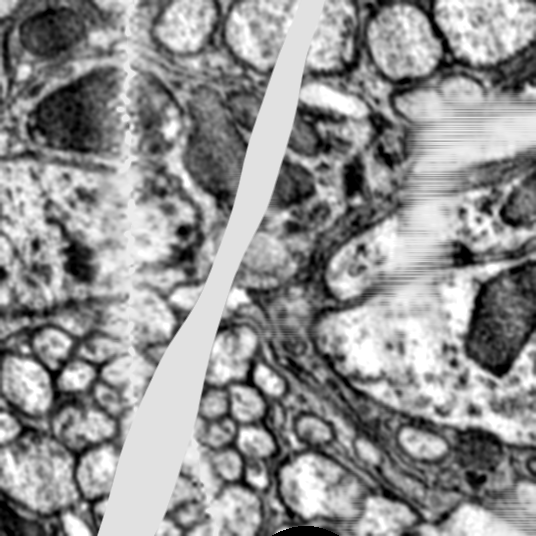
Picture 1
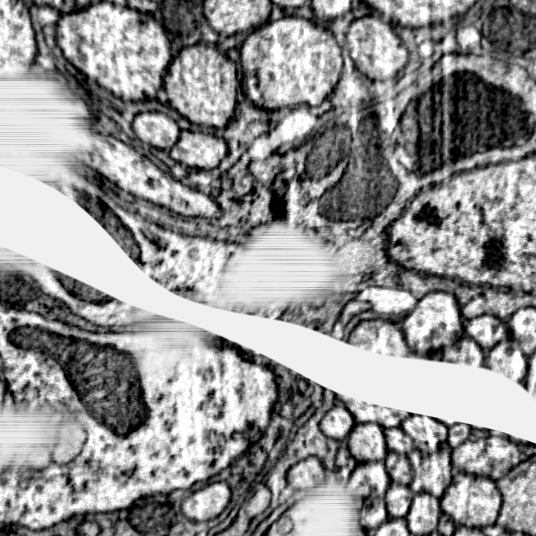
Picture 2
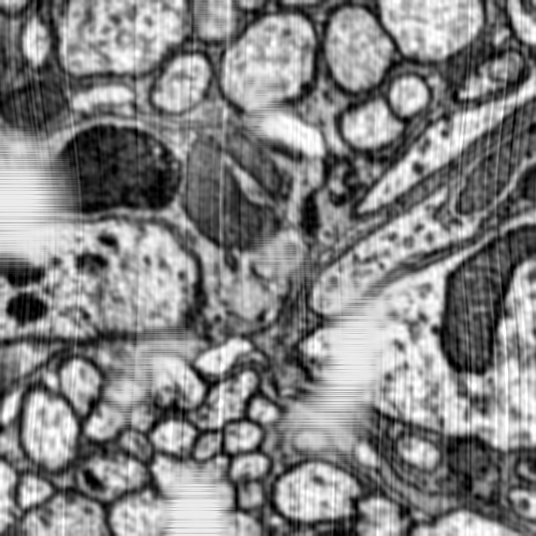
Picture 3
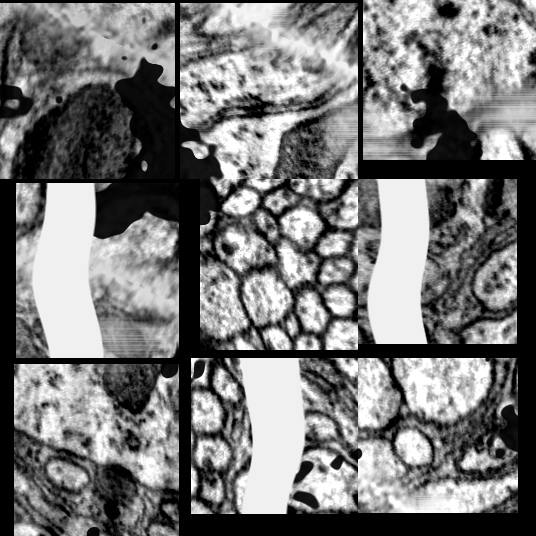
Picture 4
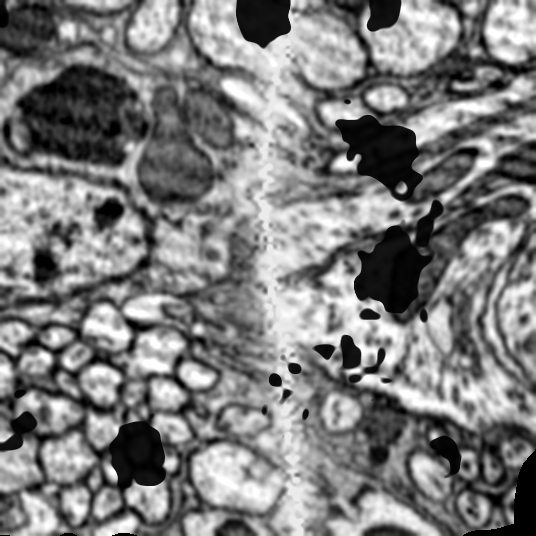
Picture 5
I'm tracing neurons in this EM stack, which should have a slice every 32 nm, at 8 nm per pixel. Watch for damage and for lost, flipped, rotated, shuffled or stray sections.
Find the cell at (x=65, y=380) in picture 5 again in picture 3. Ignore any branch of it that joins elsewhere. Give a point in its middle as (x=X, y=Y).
(x=133, y=442)

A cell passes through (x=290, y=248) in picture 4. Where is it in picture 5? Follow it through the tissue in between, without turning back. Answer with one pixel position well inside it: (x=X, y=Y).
(x=103, y=428)

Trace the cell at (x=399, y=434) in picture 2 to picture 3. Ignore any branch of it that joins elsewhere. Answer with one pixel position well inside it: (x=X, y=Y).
(x=209, y=445)

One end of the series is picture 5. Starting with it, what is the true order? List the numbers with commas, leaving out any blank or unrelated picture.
5, 2, 1, 4, 3

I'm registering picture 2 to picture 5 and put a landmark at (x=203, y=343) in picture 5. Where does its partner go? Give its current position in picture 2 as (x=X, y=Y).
(x=321, y=393)

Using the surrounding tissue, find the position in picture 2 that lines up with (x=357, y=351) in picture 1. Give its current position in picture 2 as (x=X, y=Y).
(x=250, y=406)

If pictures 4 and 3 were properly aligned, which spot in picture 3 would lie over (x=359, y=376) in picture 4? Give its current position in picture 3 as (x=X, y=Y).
(x=347, y=32)

